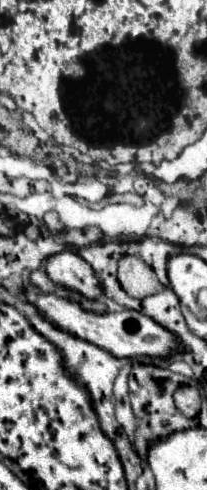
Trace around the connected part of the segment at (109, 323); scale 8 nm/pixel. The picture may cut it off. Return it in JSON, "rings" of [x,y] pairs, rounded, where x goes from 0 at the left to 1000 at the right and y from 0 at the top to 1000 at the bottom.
{"rings":[[[121,582],[111,602],[121,610],[266,667],[285,667],[295,676],[324,676],[382,692],[411,692],[507,716],[527,716],[556,729],[807,729],[826,716],[855,712],[855,692],[836,680],[816,680],[807,671],[787,671],[778,663],[758,663],[739,651],[720,651],[710,643],[671,639],[671,635],[633,635],[633,631],[594,631],[565,639],[469,639],[469,635],[420,635],[391,627],[391,618],[285,606],[266,598],[159,598],[150,590],[169,590],[159,582]]]}

